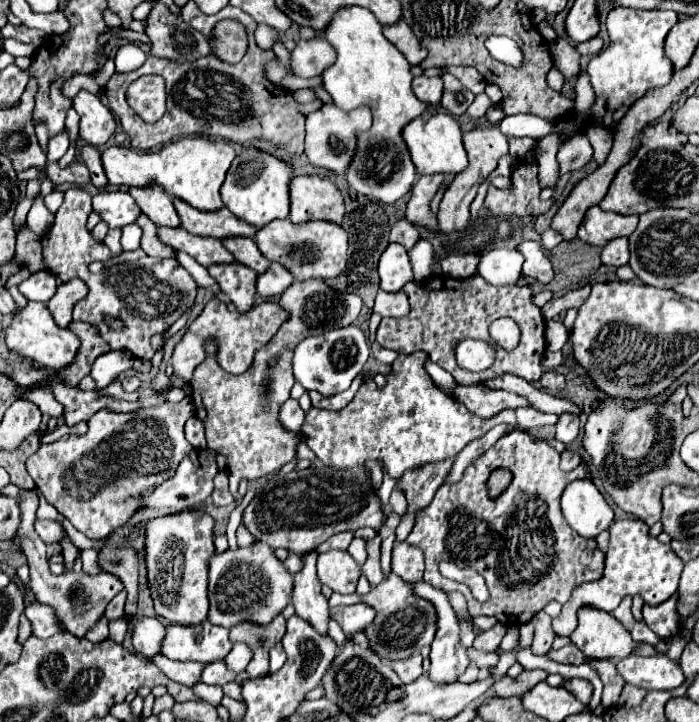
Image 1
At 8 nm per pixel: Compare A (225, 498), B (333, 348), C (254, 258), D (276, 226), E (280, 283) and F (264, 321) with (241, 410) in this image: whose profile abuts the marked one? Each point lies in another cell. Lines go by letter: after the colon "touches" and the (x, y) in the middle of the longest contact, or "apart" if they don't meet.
A: touches (230, 490)
B: touches (314, 335)
C: apart
D: touches (310, 278)
E: touches (285, 289)
F: touches (253, 357)

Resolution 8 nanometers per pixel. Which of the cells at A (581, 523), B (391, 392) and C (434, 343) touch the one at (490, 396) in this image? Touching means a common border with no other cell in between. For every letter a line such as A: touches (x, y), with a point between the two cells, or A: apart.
A: apart
B: touches (477, 413)
C: touches (468, 385)

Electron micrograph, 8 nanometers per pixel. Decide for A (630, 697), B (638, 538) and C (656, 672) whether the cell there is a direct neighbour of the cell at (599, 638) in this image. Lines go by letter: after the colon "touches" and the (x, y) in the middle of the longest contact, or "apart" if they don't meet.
A: apart
B: touches (588, 607)
C: touches (625, 657)

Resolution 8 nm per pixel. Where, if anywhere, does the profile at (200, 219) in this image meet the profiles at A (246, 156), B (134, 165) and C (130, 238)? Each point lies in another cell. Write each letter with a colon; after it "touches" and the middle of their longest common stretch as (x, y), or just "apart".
A: touches (240, 218)
B: touches (195, 207)
C: apart

